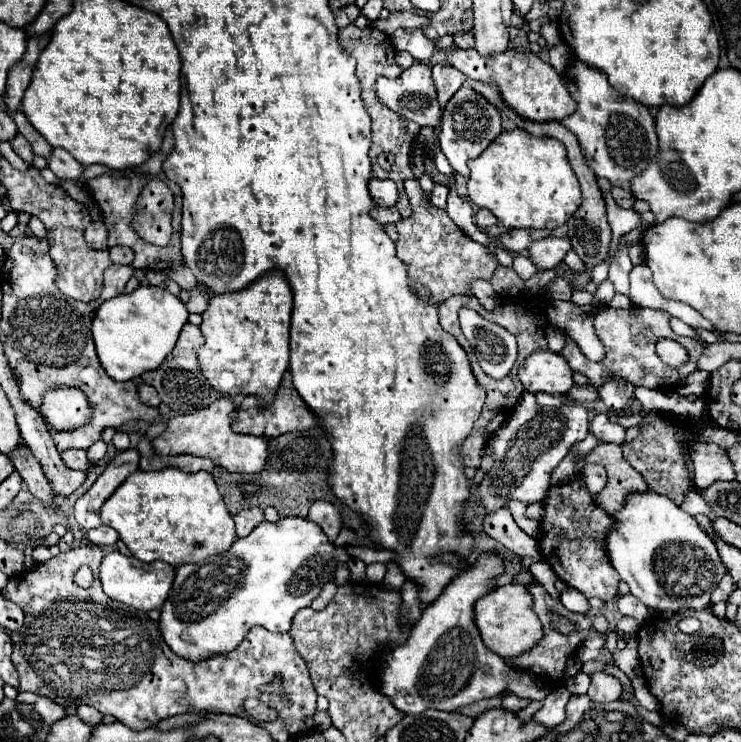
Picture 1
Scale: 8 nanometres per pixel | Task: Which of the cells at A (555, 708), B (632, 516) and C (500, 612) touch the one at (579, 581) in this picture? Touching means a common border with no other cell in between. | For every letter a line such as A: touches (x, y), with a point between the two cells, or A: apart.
A: apart
B: touches (607, 550)
C: apart

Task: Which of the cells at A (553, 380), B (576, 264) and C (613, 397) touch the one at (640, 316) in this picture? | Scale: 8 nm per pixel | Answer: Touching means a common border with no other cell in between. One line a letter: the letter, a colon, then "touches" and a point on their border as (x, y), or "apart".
A: touches (567, 361)
B: apart
C: touches (618, 378)

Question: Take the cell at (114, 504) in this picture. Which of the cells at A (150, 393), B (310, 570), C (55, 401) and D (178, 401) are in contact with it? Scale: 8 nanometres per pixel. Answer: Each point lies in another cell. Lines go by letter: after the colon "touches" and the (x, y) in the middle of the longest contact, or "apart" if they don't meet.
A: apart
B: touches (210, 555)
C: apart
D: apart

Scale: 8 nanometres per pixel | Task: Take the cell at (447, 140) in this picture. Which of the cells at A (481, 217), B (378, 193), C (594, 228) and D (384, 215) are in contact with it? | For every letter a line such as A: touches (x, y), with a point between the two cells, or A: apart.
A: apart
B: apart
C: touches (485, 97)
D: apart

